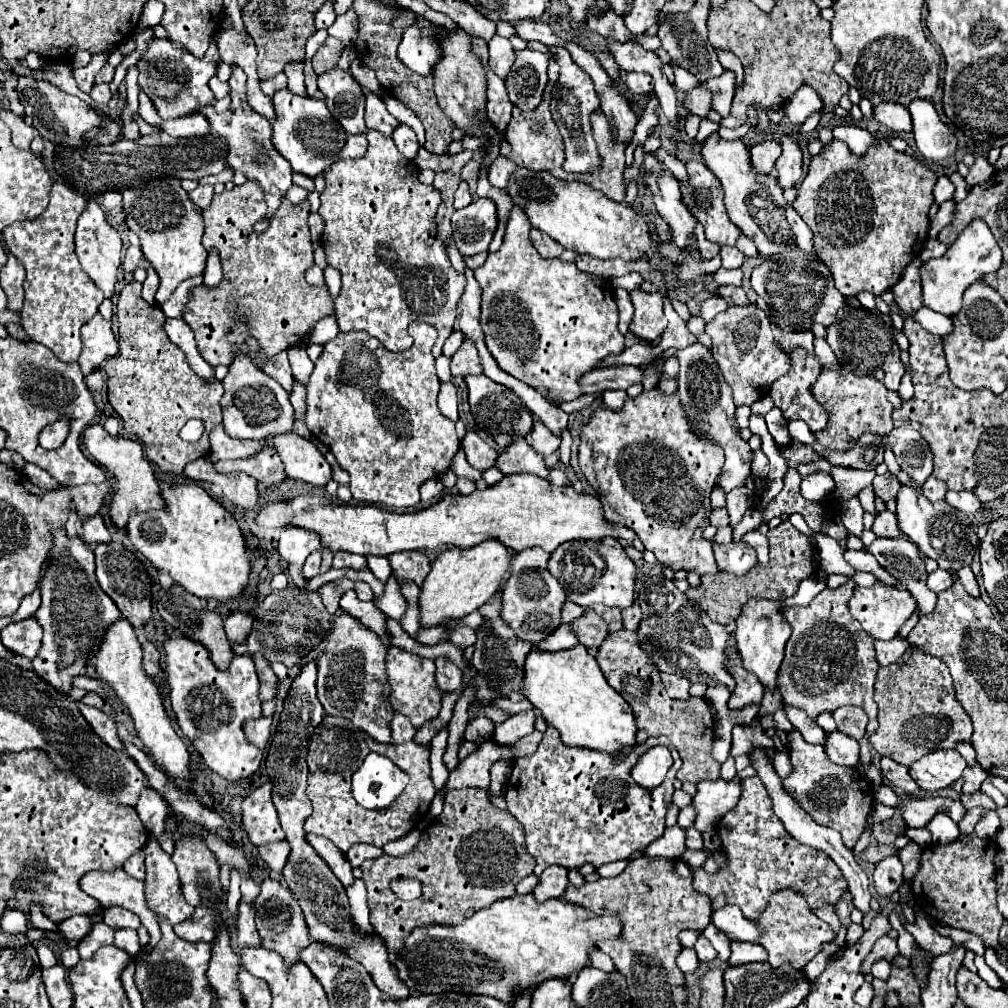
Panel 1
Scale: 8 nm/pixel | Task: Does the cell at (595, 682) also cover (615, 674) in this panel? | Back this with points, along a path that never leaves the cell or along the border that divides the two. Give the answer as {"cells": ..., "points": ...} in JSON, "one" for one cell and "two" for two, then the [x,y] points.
{"cells":"two","points":[[594,652],[596,660],[600,665],[600,670],[604,673],[608,684],[630,704],[636,717],[637,725]]}

